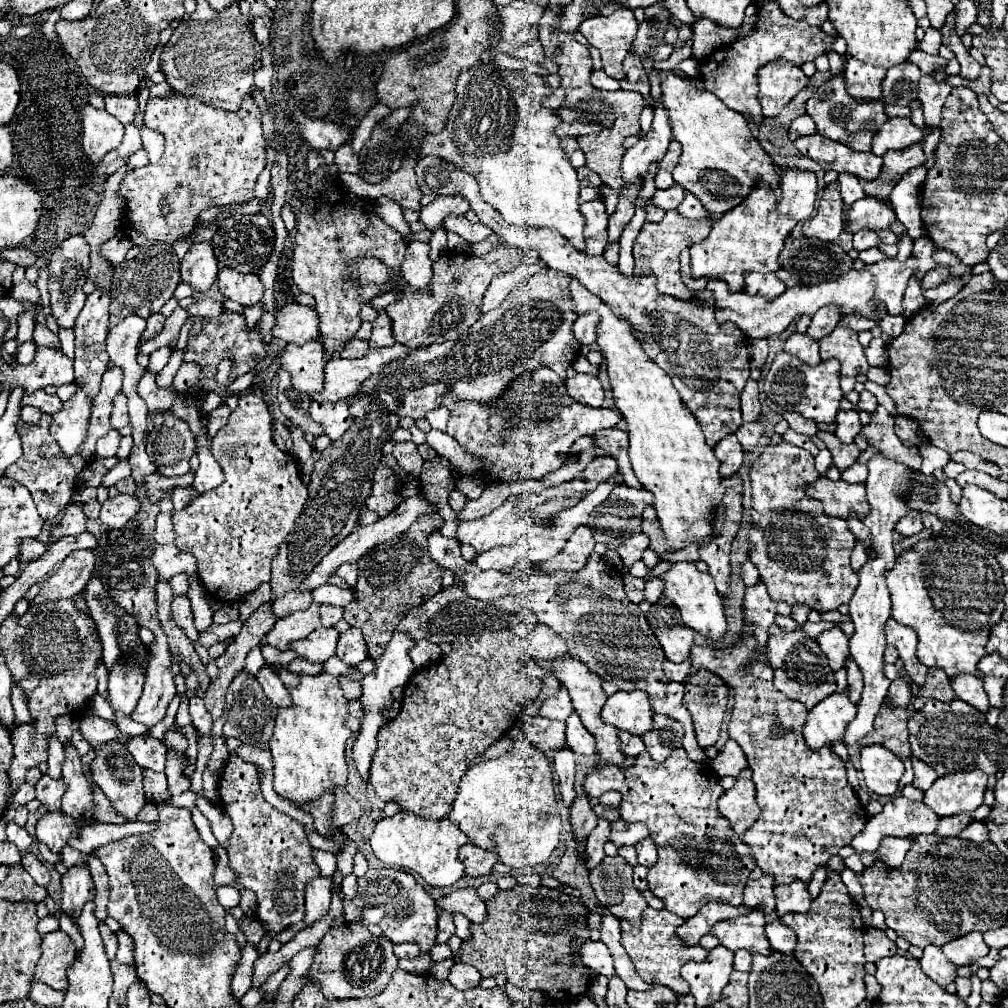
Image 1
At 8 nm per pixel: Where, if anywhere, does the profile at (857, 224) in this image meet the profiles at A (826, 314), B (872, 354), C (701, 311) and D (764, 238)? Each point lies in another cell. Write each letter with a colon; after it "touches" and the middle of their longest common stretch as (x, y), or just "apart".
A: apart
B: apart
C: apart
D: apart

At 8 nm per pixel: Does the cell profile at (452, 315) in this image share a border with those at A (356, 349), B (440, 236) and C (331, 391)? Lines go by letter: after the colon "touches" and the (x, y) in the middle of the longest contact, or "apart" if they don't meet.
A: apart
B: touches (438, 256)
C: touches (403, 344)

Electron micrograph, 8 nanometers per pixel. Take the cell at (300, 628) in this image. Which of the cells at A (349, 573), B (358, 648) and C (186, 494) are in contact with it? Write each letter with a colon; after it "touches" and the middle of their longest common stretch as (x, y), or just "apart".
A: apart
B: apart
C: apart

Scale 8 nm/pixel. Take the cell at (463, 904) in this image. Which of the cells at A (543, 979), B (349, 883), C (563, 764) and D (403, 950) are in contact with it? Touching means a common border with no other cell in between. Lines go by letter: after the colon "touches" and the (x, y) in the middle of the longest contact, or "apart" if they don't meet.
A: touches (486, 916)
B: apart
C: apart
D: apart

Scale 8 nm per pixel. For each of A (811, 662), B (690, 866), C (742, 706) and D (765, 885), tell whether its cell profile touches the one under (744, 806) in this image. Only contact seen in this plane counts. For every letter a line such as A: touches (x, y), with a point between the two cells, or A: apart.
A: apart
B: touches (726, 817)
C: touches (755, 800)
D: apart

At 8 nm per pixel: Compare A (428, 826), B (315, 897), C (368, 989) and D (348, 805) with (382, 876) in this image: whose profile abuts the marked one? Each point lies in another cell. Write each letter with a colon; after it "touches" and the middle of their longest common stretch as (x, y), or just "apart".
A: touches (409, 872)
B: apart
C: touches (387, 938)
D: apart

